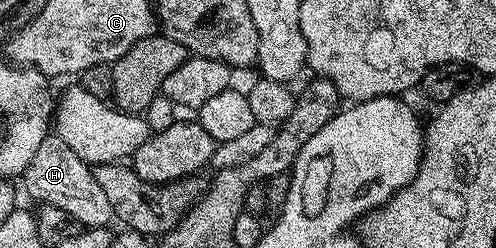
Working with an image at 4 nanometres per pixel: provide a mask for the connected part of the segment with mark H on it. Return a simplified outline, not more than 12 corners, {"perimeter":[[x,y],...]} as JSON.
{"perimeter":[[55,133],[21,182],[84,228],[112,222],[94,170]]}

